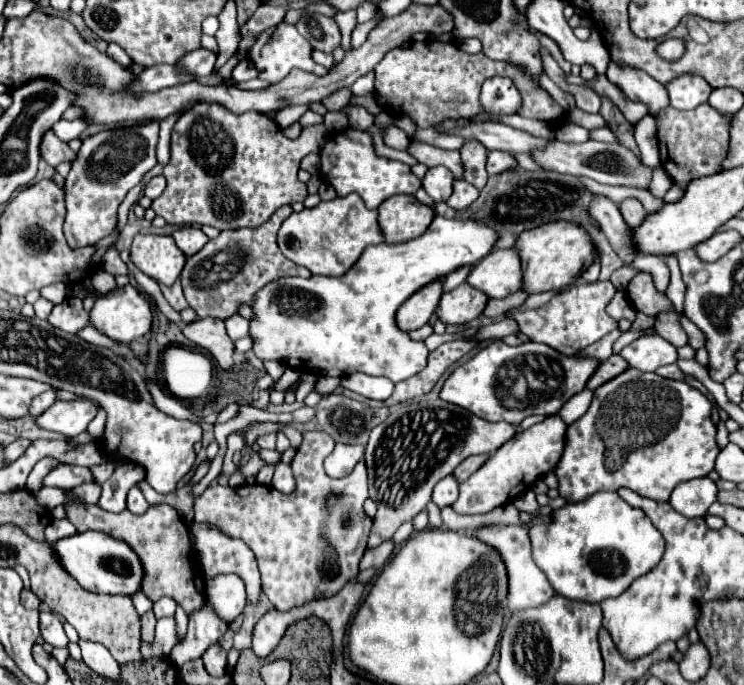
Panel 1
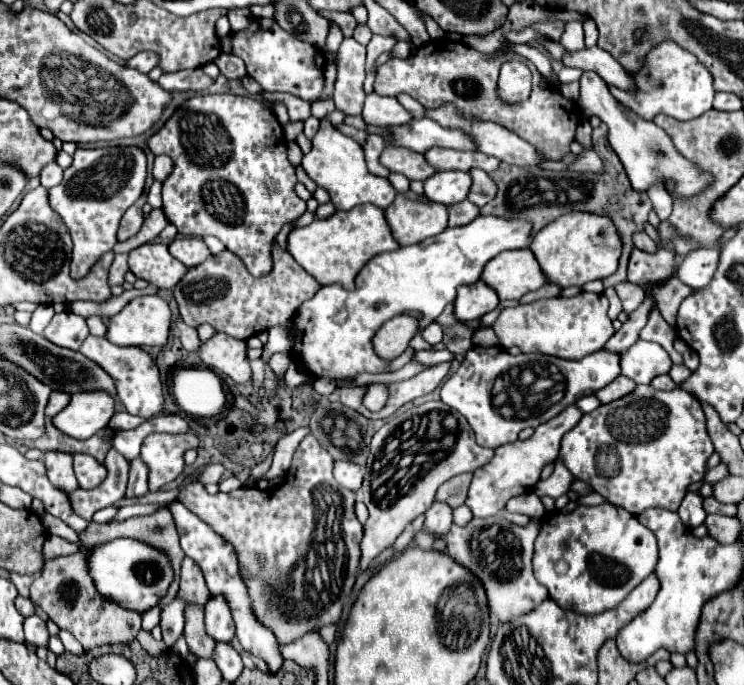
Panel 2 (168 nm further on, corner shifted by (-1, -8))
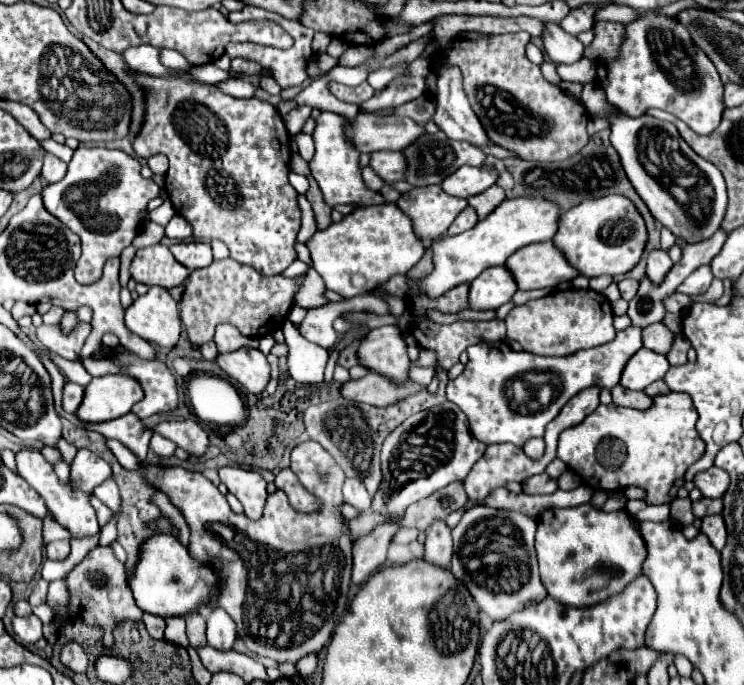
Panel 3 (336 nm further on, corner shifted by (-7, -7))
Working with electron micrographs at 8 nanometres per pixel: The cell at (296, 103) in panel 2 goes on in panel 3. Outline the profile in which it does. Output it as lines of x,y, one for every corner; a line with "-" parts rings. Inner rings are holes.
302,106
291,110
288,114
283,116
283,122
290,135
297,134
301,131
307,119
310,117
312,108
309,106

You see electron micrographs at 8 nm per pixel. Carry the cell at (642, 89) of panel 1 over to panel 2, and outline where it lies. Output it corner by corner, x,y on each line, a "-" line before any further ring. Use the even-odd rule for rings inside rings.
592,47
592,49
580,49
580,51
566,51
562,55
564,67
574,67
582,71
594,71
598,73
608,85
618,85
620,89
630,89
634,81
630,81
630,73
618,65
610,53
604,49

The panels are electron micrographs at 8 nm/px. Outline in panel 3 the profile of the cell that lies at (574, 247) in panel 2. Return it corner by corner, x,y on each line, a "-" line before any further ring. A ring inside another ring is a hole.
604,196
600,200
584,200
576,208
560,216
556,236
552,238
554,246
566,256
568,264
580,274
594,276
622,276
632,270
646,244
646,226
630,200
624,196
-
600,230
600,236
598,236

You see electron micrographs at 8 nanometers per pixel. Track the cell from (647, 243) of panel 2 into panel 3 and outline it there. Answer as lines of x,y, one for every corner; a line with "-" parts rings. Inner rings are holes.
650,250
648,252
646,272
648,272
648,278
652,282
660,282
666,276
670,266
672,266
672,260
670,260
668,252
664,252
664,250

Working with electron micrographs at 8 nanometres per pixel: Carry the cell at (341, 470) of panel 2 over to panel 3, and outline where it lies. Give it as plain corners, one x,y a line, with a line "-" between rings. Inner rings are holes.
346,478
346,482
344,482
344,502
352,504
360,512
366,512
370,508
370,496
368,496
368,490
364,488
362,480

